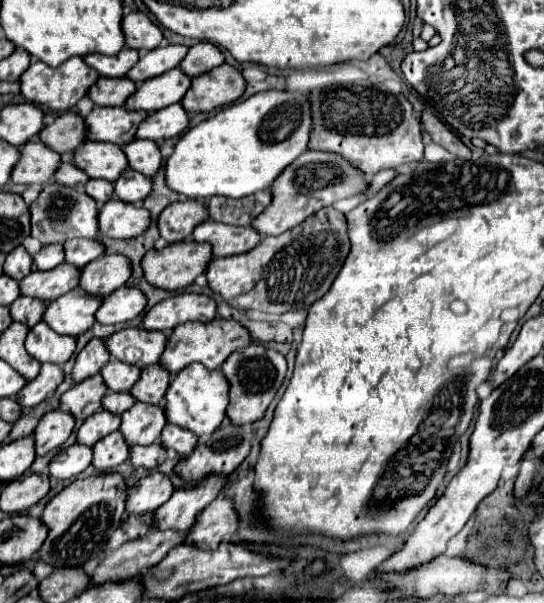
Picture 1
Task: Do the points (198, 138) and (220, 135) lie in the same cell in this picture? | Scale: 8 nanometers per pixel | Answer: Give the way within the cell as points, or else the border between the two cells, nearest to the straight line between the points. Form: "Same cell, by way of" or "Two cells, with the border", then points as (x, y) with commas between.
Same cell, by way of (208, 127)

